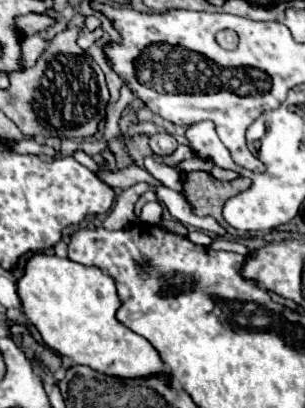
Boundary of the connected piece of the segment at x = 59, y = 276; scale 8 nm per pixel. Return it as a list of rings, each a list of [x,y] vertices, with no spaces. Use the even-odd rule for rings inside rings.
[[[35,255],[27,261],[25,275],[19,279],[17,289],[23,301],[23,313],[37,327],[45,345],[53,349],[57,355],[69,357],[73,363],[87,365],[109,377],[121,379],[147,379],[153,375],[169,377],[157,349],[145,337],[133,333],[131,329],[117,321],[115,313],[121,307],[121,299],[117,295],[113,277],[101,271],[99,267],[87,267],[69,259],[59,259],[55,255]]]

